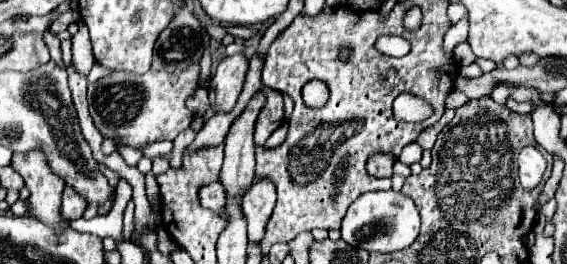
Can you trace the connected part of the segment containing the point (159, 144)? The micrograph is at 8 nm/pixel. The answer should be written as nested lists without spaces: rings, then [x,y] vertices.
[[[156,141],[156,143],[150,143],[150,147],[140,147],[140,151],[142,151],[144,157],[154,159],[158,155],[168,155],[170,145],[172,145],[172,141]]]

